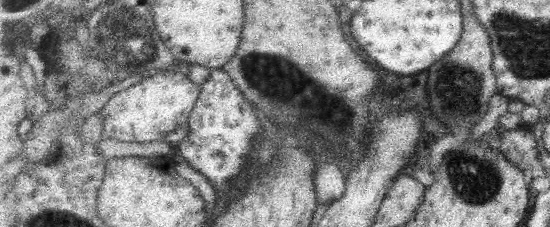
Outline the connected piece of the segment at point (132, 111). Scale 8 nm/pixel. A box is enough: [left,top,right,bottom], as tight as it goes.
[99,71,201,141]

